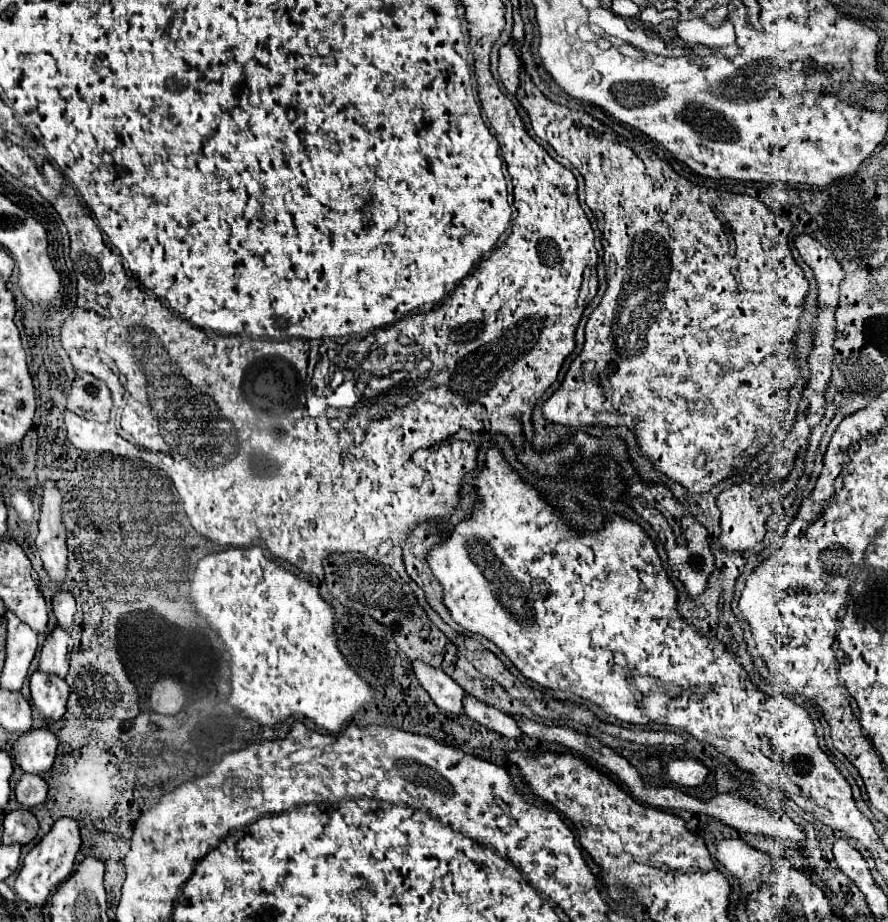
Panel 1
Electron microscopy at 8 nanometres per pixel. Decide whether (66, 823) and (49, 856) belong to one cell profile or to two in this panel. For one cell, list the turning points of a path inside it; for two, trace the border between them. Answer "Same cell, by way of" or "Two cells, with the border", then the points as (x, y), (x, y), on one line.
Same cell, by way of (54, 841)

